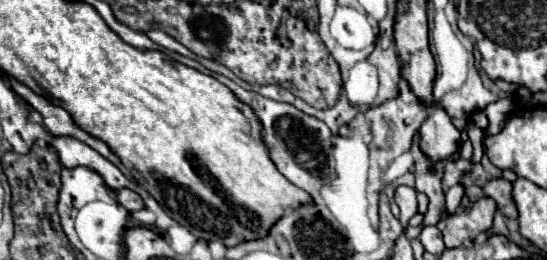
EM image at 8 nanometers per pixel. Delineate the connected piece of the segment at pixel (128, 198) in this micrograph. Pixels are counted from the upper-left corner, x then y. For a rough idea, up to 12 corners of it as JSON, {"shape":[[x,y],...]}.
{"shape":[[127,188],[117,192],[129,212],[143,208],[141,196]]}

